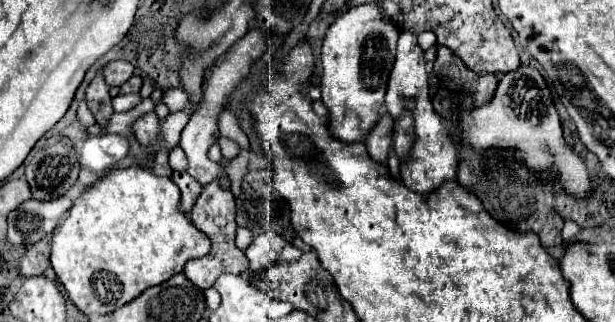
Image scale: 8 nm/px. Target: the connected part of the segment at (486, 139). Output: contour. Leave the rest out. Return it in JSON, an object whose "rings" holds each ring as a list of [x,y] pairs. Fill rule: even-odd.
{"rings":[[[520,65],[518,71],[504,73],[496,95],[490,105],[476,109],[474,113],[464,113],[458,119],[458,127],[462,129],[464,137],[480,151],[490,147],[502,147],[514,151],[518,161],[526,161],[530,169],[542,173],[542,177],[558,177],[564,191],[576,199],[584,199],[590,191],[588,171],[584,161],[562,143],[562,127],[558,113],[554,109],[548,85],[544,83],[542,75],[526,65]]]}

